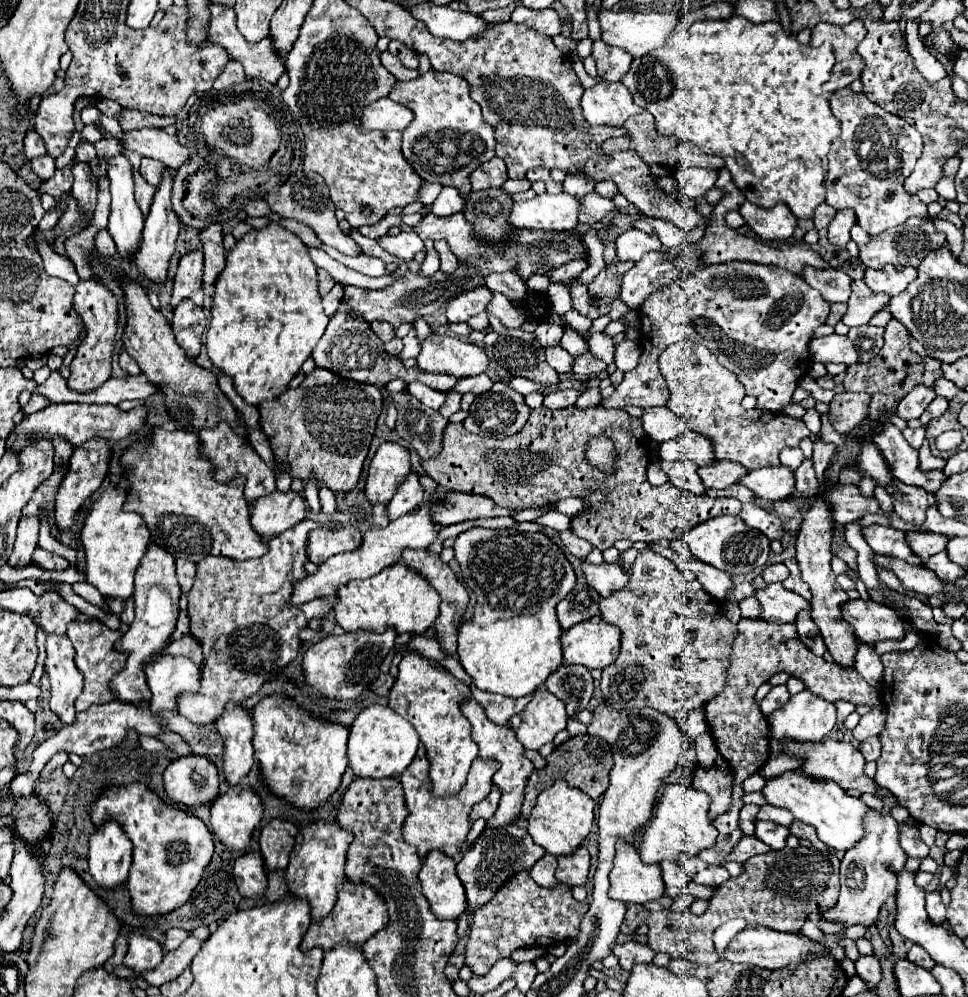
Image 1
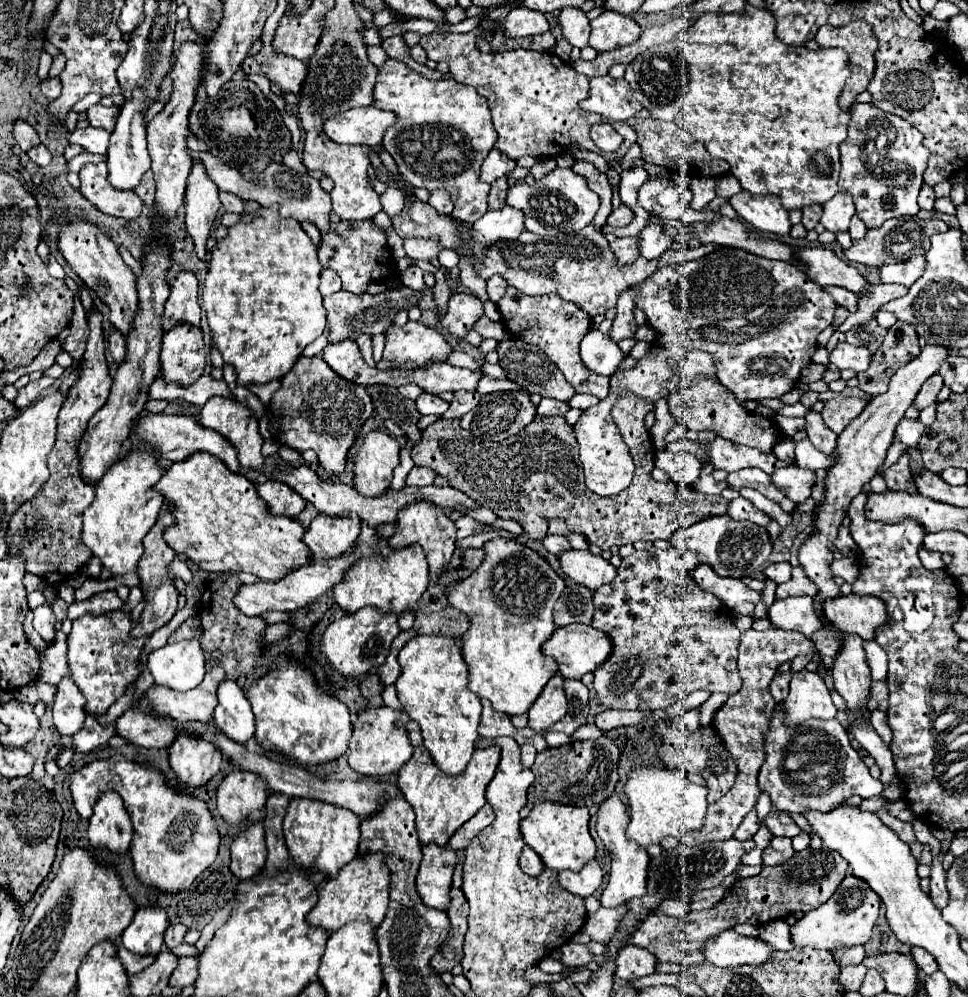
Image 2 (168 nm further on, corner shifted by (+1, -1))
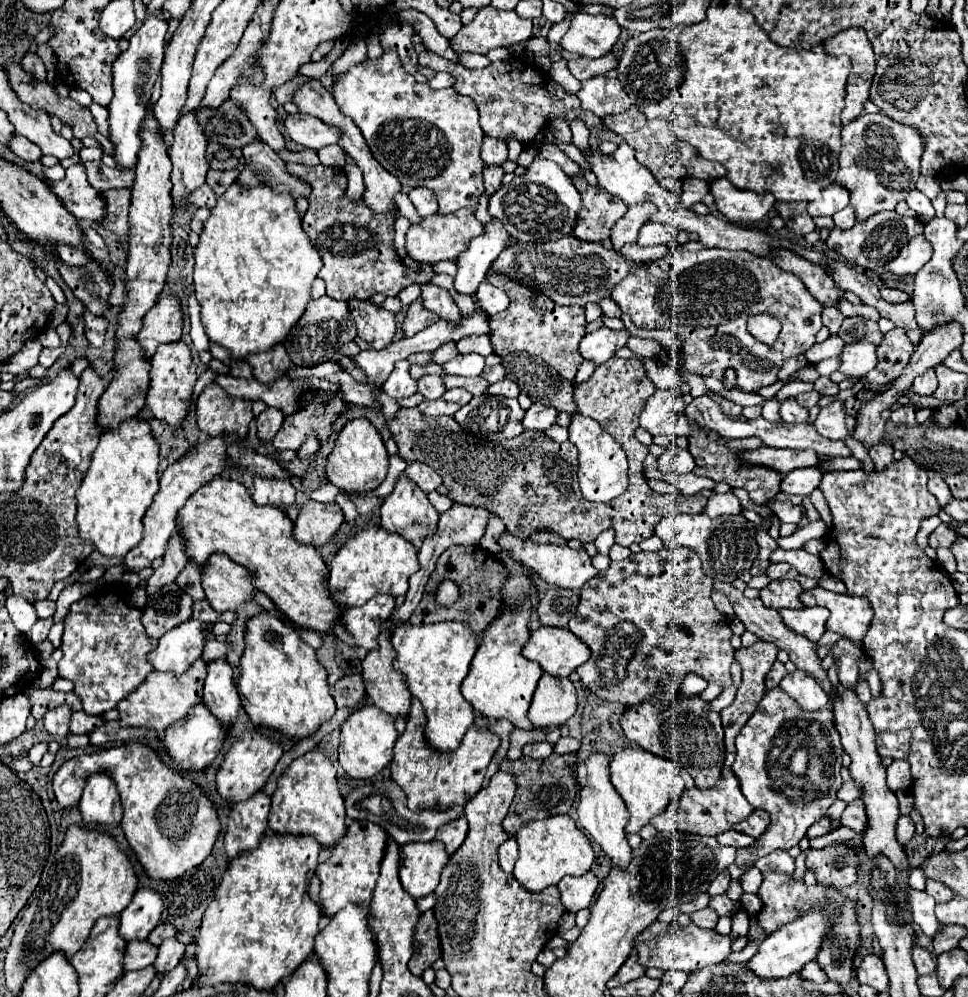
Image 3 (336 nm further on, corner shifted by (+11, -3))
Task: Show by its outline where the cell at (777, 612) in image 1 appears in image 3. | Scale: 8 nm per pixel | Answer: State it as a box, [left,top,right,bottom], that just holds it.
[780,607,828,641]

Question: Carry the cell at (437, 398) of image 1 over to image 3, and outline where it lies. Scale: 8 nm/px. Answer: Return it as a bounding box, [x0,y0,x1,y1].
[418,399,460,415]

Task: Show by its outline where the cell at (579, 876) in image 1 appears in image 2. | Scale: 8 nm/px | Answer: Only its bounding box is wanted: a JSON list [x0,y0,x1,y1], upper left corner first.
[558,859,604,897]

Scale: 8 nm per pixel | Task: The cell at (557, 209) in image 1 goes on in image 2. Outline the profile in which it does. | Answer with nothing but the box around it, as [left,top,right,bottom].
[472,205,524,257]

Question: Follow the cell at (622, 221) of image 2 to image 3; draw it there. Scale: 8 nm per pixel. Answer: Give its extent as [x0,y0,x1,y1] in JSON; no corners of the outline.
[570,175,628,243]

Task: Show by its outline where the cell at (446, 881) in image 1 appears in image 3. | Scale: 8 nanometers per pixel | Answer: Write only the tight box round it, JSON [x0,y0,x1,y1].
[400,841,448,899]

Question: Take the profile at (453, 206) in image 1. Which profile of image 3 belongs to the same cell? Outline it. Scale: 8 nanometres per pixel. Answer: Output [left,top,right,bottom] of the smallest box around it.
[408,187,438,217]

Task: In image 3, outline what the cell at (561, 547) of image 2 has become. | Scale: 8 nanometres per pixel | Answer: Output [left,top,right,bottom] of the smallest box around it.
[530,531,566,545]

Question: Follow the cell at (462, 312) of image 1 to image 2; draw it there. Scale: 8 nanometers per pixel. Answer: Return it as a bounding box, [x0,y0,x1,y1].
[442,293,484,339]

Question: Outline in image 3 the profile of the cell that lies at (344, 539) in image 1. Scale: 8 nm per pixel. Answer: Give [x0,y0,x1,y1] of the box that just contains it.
[294,501,344,547]

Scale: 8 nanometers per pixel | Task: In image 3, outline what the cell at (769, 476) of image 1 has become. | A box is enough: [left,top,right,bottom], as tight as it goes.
[780,467,824,495]

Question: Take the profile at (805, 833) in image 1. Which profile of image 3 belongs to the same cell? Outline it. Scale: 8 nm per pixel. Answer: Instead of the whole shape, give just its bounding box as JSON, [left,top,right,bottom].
[734,809,770,839]

